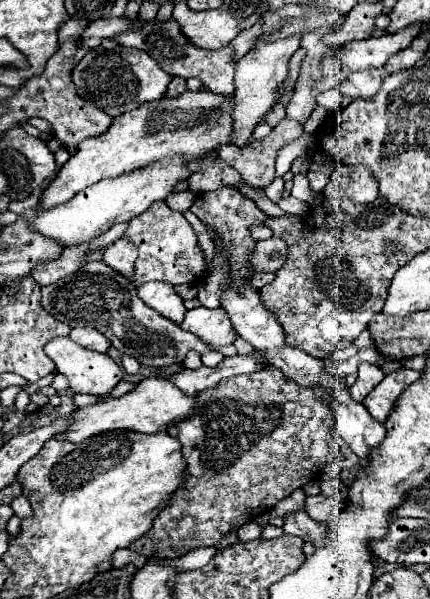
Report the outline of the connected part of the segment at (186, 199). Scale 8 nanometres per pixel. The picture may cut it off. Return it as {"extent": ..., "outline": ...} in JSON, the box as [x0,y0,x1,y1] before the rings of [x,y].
{"extent":[165,192,195,212],"outline":[[[171,192],[171,196],[167,196],[165,198],[165,202],[167,202],[167,206],[171,208],[171,210],[177,210],[177,212],[187,212],[189,210],[189,206],[193,204],[193,198],[195,198],[195,194],[193,192]]]}

